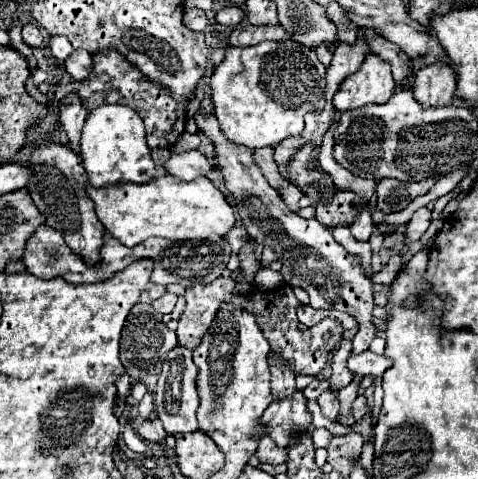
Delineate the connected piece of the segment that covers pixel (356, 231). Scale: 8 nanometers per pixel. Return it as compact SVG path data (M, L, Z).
M363 208L363 210L357 214L357 218L353 220L353 224L351 224L349 228L351 228L355 240L359 240L359 242L367 242L369 236L371 236L371 230L373 230L371 212L369 212L367 208Z

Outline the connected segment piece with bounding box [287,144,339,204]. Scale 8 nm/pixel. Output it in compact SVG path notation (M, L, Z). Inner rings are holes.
M315 144L301 146L287 162L287 172L293 184L299 186L305 196L313 198L317 204L325 204L335 196L335 192L339 192L339 188L333 184L331 176L323 172L319 166L311 168L313 150L315 150Z

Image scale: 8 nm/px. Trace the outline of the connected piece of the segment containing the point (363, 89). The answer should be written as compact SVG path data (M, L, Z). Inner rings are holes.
M367 54L361 68L341 82L333 106L339 112L349 112L367 104L383 104L393 96L393 92L395 80L389 64L375 54Z

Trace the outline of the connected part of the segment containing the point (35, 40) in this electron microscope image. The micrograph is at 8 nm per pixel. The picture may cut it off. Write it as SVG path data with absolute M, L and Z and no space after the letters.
M27 22L27 24L23 26L23 40L25 40L29 46L33 46L33 48L43 46L43 42L45 42L41 30L39 30L33 22Z

